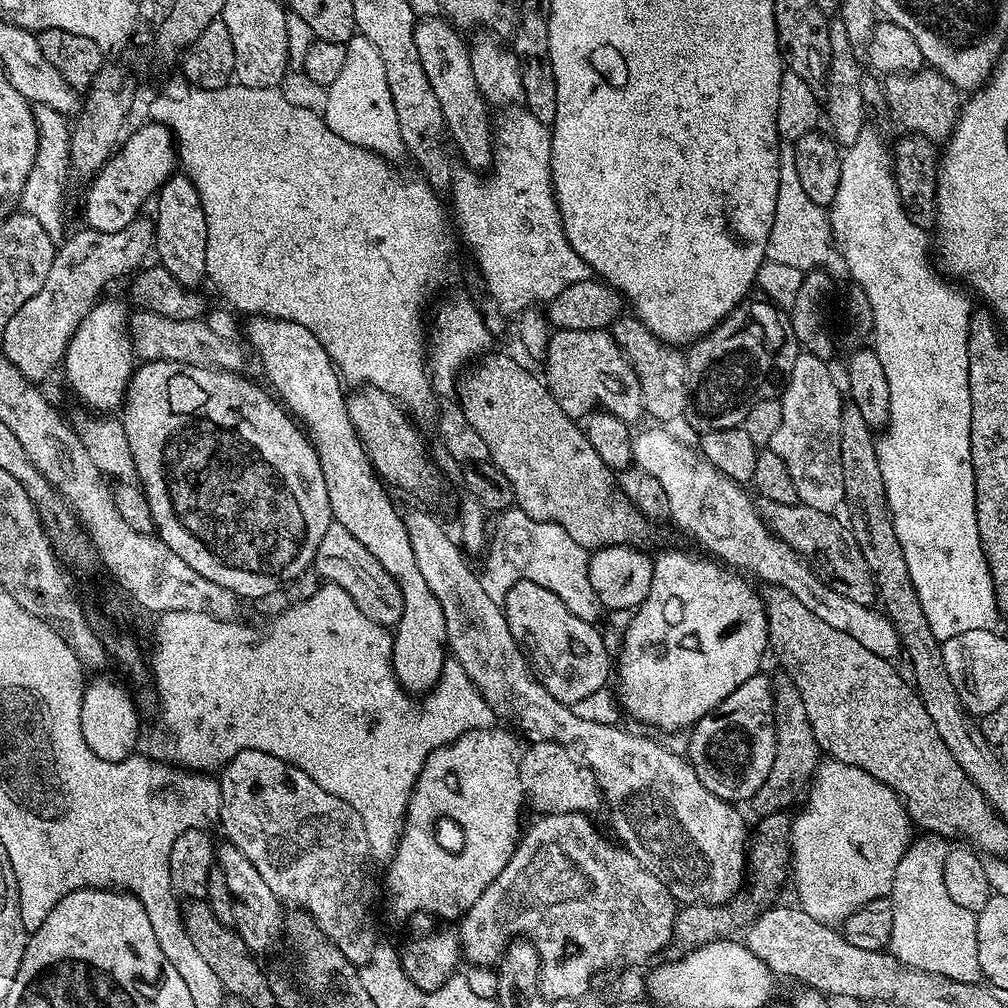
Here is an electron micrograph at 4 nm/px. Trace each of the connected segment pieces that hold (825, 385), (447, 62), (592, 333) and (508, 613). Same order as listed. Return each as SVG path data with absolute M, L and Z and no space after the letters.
M801 350L801 352L794 358L794 366L790 370L788 379L782 389L782 395L779 397L780 405L782 406L782 422L778 426L778 431L774 434L772 439L770 450L774 454L778 454L784 462L786 462L786 468L790 470L790 476L794 478L794 490L798 490L799 503L810 506L814 510L822 510L823 512L835 513L836 507L841 507L844 504L844 483L842 482L842 410L845 406L845 399L840 398L840 390L842 394L842 388L836 385L836 380L832 377L832 372L828 369L828 360L823 355L816 355L812 352Z
M439 15L436 16L428 16L425 20L423 17L414 30L414 42L418 45L418 56L422 58L422 70L426 70L426 78L430 78L430 86L442 106L444 123L451 143L452 140L456 143L457 150L464 156L471 169L489 169L492 165L494 130L490 120L488 124L489 105L478 90L478 82L474 82L469 41L460 37L463 35L455 24Z
M555 329L548 337L548 348L542 357L542 379L550 394L573 418L587 418L592 412L603 410L618 418L634 422L645 415L642 386L614 342L611 331Z
M518 581L510 587L502 607L510 634L514 634L520 644L537 680L558 698L558 702L580 706L583 700L603 690L608 671L611 668L613 671L614 664L608 661L608 648L595 623L581 620L566 608L552 589L532 581Z

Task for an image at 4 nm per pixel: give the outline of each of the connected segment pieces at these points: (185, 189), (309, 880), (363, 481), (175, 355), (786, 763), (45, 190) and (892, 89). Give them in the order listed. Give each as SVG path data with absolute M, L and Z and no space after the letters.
M173 174L160 187L155 197L156 216L154 215L154 256L157 256L159 267L174 275L175 280L184 287L197 287L199 281L205 279L206 268L206 214L202 210L202 202L194 182L187 174Z
M242 750L238 754L234 754L219 769L218 779L220 782L220 814L224 832L228 835L225 836L227 841L238 846L242 850L242 854L246 854L246 858L250 858L250 862L254 862L258 874L262 874L262 878L266 878L266 886L270 886L270 890L277 899L285 905L293 904L294 907L301 908L302 913L312 916L318 931L326 934L326 938L338 950L342 950L342 954L350 963L357 966L367 964L372 952L378 947L376 924L372 921L372 903L376 900L376 876L372 873L374 861L368 850L366 826L362 826L362 818L358 818L358 810L354 810L354 806L350 806L350 802L342 802L342 798L330 794L330 790L322 790L322 786L318 786L318 782L314 782L314 778L310 778L301 768L295 768L293 764L288 764L282 758L278 758L274 754L266 754L262 750Z
M249 315L247 320L248 325L244 328L245 334L248 335L247 347L249 349L252 347L260 355L260 364L264 367L269 382L272 383L271 391L279 397L289 413L307 429L315 443L318 462L322 466L322 478L326 478L326 498L330 498L333 521L341 523L354 538L358 538L401 588L404 609L399 624L394 628L392 668L395 669L398 682L404 687L405 692L427 694L439 682L444 672L448 643L446 614L442 614L442 606L438 606L438 598L434 598L430 586L426 586L426 578L422 578L418 570L418 561L414 558L414 546L410 546L410 538L406 532L401 509L396 509L395 502L388 497L389 489L377 475L376 469L372 466L372 459L368 457L368 451L364 449L359 434L350 422L342 377L336 365L332 363L330 354L326 354L322 342L318 342L316 335L306 326L298 326L298 322L279 320L273 316Z
M143 310L133 311L128 325L133 353L144 362L169 360L199 368L215 368L221 372L239 373L243 369L240 367L244 364L245 349L231 344L226 337L219 336L210 325L204 323L203 319L179 320L178 318L162 318L162 314Z
M787 674L775 677L772 693L772 713L776 723L776 757L774 766L770 766L770 774L766 782L752 795L750 807L760 812L761 817L775 812L784 812L795 802L801 799L807 789L816 769L822 760L822 753L818 742L814 738L814 730L810 730L810 718L806 718L806 705L802 702L802 694L794 686Z
M37 107L36 129L40 135L40 145L34 158L34 166L30 166L30 174L26 174L26 186L22 188L22 194L18 201L19 207L30 218L34 218L46 230L50 242L57 246L64 243L64 187L70 177L70 165L68 163L68 147L72 137L72 128L67 115L55 112L54 109Z
M925 66L918 72L894 72L882 80L882 100L892 111L892 116L909 133L925 136L930 142L943 141L952 135L958 111L962 106L961 93L941 72Z

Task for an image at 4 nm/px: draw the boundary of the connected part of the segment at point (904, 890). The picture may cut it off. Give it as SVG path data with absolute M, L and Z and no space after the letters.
M920 834L909 844L906 854L902 854L902 862L898 862L898 870L894 870L890 893L894 910L890 951L911 968L975 984L981 979L976 913L962 910L946 890L944 867L949 847L945 837Z

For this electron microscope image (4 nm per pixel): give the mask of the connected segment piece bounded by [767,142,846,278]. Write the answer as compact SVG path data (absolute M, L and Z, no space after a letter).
M781 143L780 165L778 166L778 206L774 206L774 226L770 226L767 259L782 262L783 265L797 267L803 273L813 269L823 269L832 278L844 276L844 257L834 243L832 221L825 205L810 202L802 181L794 167L792 144Z

